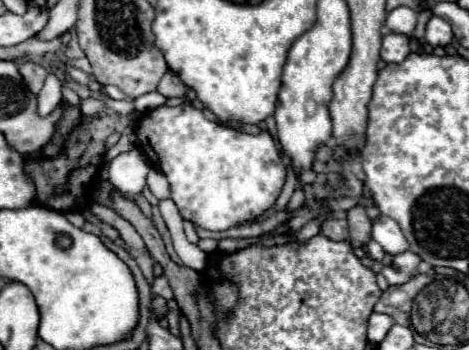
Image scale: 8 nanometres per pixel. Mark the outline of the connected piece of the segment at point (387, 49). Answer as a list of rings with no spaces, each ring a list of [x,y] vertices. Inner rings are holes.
[[[387,34],[381,46],[381,58],[387,64],[399,64],[409,54],[409,38],[403,34]]]

